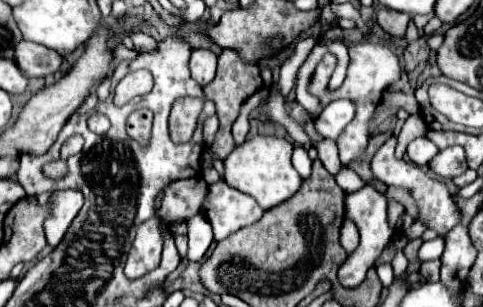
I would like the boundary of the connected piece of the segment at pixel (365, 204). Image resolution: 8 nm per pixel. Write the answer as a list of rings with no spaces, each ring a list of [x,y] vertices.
[[[363,186],[357,192],[347,194],[347,204],[345,204],[345,216],[351,218],[361,234],[361,242],[355,248],[355,252],[349,254],[349,258],[345,260],[345,264],[339,268],[339,282],[345,288],[355,288],[365,280],[367,270],[373,266],[373,262],[377,260],[377,256],[381,254],[381,250],[385,248],[385,244],[391,242],[393,238],[393,230],[387,224],[387,198],[383,194],[379,194],[373,186]]]

